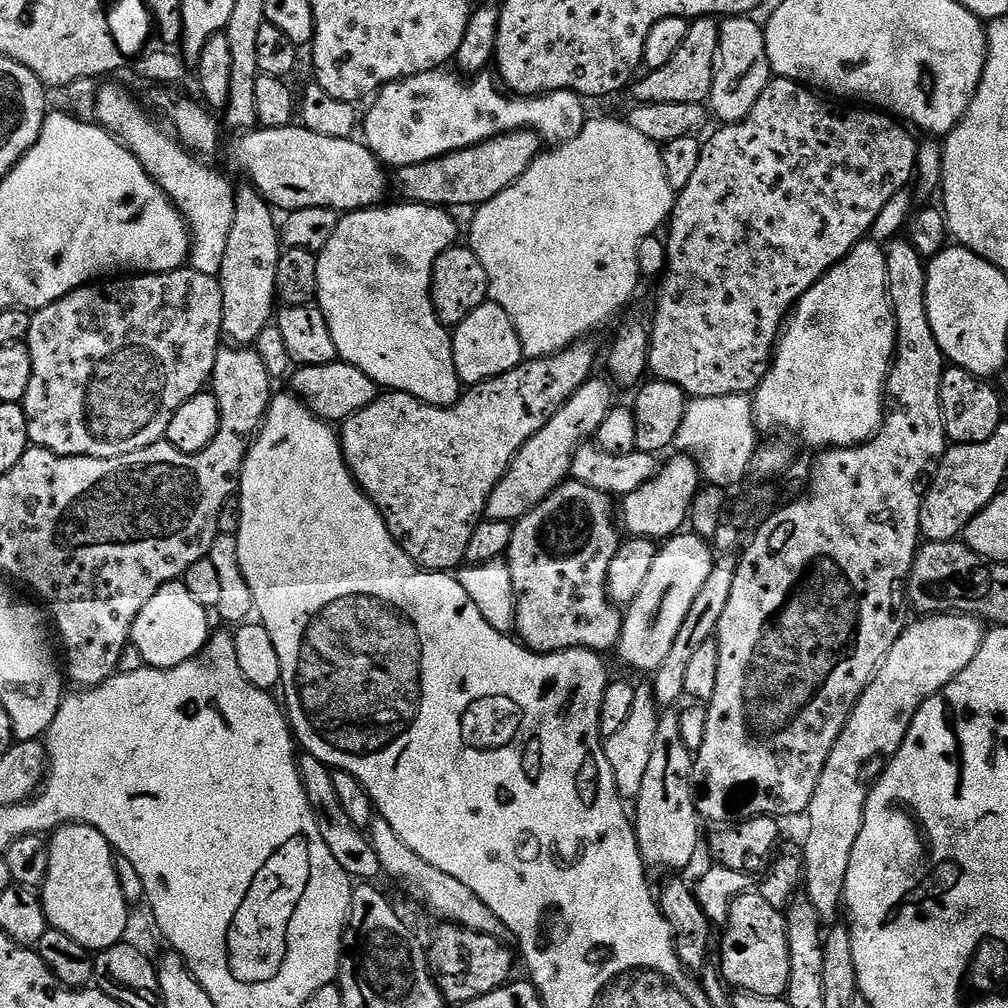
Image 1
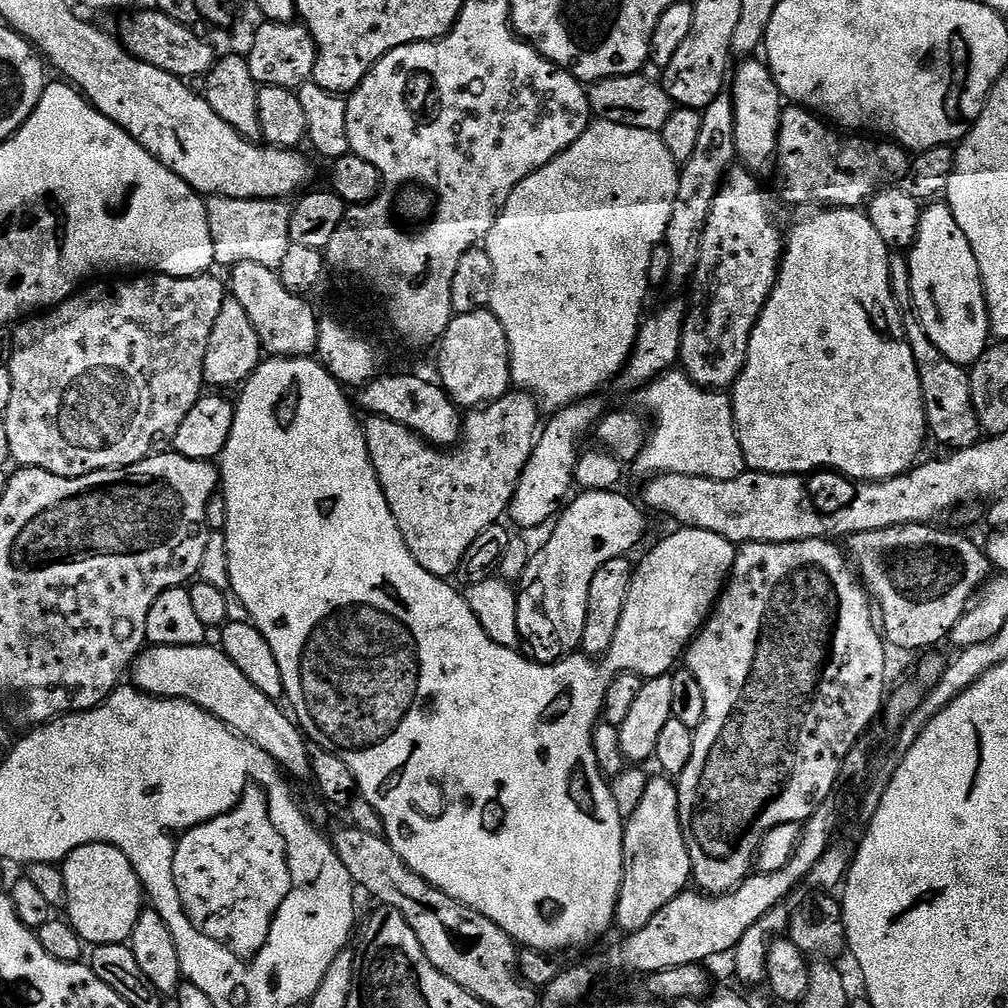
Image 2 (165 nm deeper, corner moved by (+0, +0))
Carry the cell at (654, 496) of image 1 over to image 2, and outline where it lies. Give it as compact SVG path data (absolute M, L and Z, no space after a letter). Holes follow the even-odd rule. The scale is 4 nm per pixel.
M613 490L610 492L586 492L581 491L579 494L573 495L567 501L566 507L555 517L554 523L551 525L552 533L548 536L548 541L541 546L540 549L533 551L528 557L528 565L522 574L522 578L518 581L518 595L516 598L516 609L518 610L518 630L520 631L521 641L532 647L531 655L535 657L541 664L556 664L564 657L573 655L580 648L582 642L582 630L586 630L586 614L588 613L588 603L590 602L590 582L594 578L594 574L598 574L598 569L606 566L606 562L610 562L619 556L628 556L631 548L639 542L644 536L644 531L648 528L648 520L645 509L639 503L636 504L628 496L623 496L623 491Z

